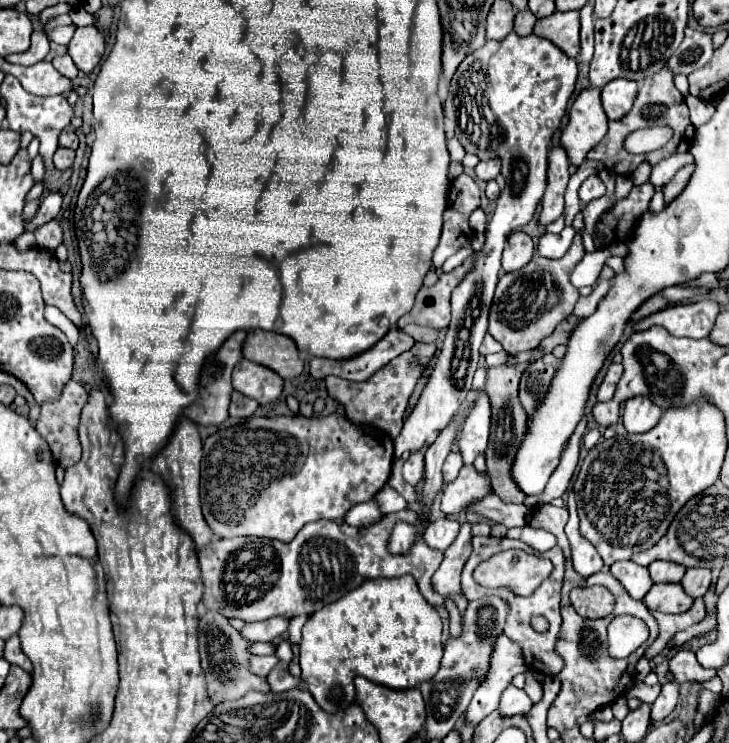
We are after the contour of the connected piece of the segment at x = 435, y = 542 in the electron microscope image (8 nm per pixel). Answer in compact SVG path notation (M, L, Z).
M445 517L439 521L431 521L431 527L427 527L423 539L431 549L445 551L455 541L457 533L459 533L459 523Z

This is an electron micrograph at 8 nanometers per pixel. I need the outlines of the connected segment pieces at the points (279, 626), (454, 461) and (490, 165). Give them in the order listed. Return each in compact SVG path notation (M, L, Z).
M269 619L259 623L249 623L239 629L241 637L255 643L255 641L273 641L277 635L283 635L289 627L289 619Z
M451 451L443 463L443 481L449 483L451 479L455 479L455 475L459 473L459 469L463 467L463 461L461 461L461 455L457 451Z
M489 159L489 161L481 161L477 167L475 167L475 175L483 181L491 181L499 175L501 171L501 163L499 159Z

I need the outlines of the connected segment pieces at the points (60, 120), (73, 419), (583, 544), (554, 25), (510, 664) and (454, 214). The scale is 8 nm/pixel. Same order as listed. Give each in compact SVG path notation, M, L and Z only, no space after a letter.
M5 75L3 83L1 83L1 97L7 101L7 109L9 109L7 119L9 119L11 129L15 129L15 131L19 131L19 133L31 131L35 137L39 137L39 141L41 141L39 153L41 153L43 159L45 159L45 169L55 171L51 157L53 157L53 153L55 153L55 149L57 149L57 137L59 137L59 133L61 133L61 131L71 123L71 119L73 119L73 109L69 107L67 99L65 99L63 95L55 95L55 97L37 97L37 95L31 95L31 93L27 93L27 91L21 87L19 79L15 79L15 77L11 77L11 75Z
M69 379L57 401L45 401L37 419L39 435L49 443L53 459L79 459L81 443L77 435L79 415L87 403L81 383Z
M571 490L568 494L567 509L569 512L569 521L565 525L565 535L569 539L571 545L571 561L573 561L573 569L581 575L581 577L591 577L595 573L599 573L603 569L603 561L599 559L599 553L595 551L595 547L591 547L591 543L587 543L581 535L579 535L579 519L577 519L577 504L575 494Z
M555 11L535 23L535 35L547 37L555 43L567 57L575 59L579 55L579 13L577 11Z
M501 633L493 645L491 657L489 657L489 671L479 685L479 691L475 691L471 705L467 709L467 725L477 725L483 721L489 713L493 713L499 707L499 697L511 683L513 675L525 673L525 661L523 651L519 643L511 641L505 633Z
M461 173L451 181L449 207L443 213L443 233L433 253L433 265L437 269L447 257L471 243L475 233L469 227L469 215L480 207L480 202L479 187L467 173Z

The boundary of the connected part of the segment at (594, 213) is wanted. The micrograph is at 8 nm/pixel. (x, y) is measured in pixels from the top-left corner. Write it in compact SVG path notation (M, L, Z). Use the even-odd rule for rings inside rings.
M603 169L597 173L601 179L607 179L607 195L603 199L597 199L595 203L587 205L583 209L583 215L585 215L585 227L589 231L589 235L593 235L593 227L597 225L597 219L611 207L611 199L613 199L613 189L615 189L615 175L611 175L611 171Z

